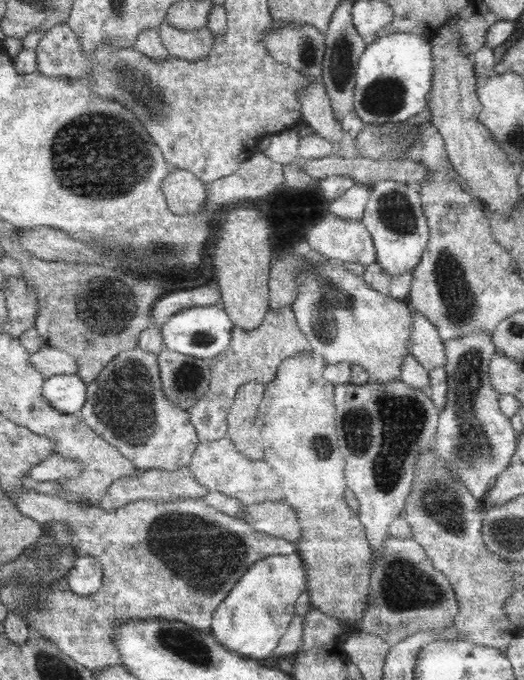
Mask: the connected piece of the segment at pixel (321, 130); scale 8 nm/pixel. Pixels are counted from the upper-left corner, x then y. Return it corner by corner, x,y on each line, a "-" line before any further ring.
310,82
298,95
302,104
302,115
308,126
320,137
338,146
343,138
343,128
334,115
324,84

